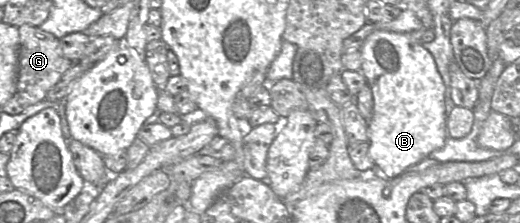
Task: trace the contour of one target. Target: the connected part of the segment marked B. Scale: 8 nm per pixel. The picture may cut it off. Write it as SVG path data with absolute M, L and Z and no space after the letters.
M376 30L367 37L360 51L361 71L373 96L373 116L368 121L369 157L388 178L396 178L409 166L418 164L445 145L448 138L446 86L433 55L422 44L413 41L410 34Z

